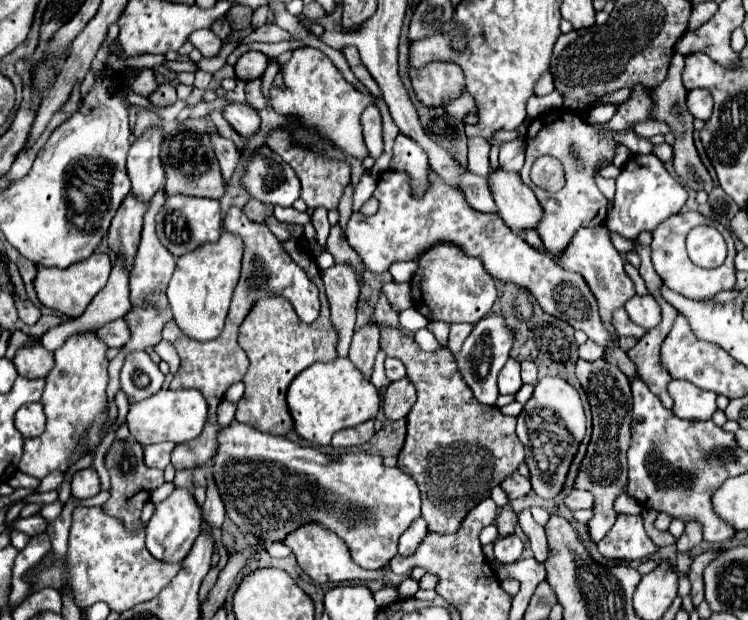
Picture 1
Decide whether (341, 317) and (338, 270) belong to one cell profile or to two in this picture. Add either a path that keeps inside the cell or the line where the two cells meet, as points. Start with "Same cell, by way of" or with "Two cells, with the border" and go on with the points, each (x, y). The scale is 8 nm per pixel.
Same cell, by way of (350, 284)

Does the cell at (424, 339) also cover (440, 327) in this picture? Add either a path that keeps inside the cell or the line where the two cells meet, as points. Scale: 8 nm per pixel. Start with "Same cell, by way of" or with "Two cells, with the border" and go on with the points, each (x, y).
Two cells, with the border (427, 327), (427, 329), (430, 332), (432, 332), (432, 334), (436, 337), (436, 340), (441, 344), (441, 347)

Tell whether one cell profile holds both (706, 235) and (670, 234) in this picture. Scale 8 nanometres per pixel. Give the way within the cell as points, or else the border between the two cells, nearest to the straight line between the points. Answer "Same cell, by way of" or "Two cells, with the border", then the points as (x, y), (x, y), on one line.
Two cells, with the border (727, 254), (727, 244), (724, 237), (712, 225), (692, 226), (685, 237)

